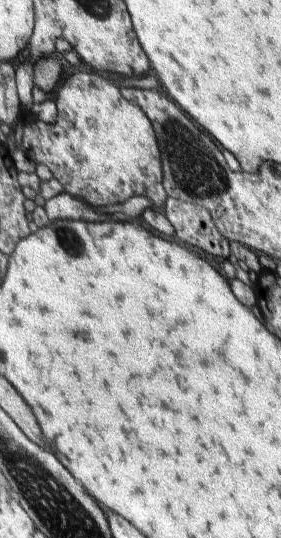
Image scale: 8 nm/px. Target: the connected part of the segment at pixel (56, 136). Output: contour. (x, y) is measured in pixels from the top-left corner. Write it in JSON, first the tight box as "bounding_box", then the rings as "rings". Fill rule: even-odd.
{"bounding_box":[20,72,165,209],"rings":[[[78,72],[71,75],[57,92],[57,117],[54,124],[33,120],[23,123],[23,142],[20,148],[36,164],[43,164],[62,185],[64,193],[78,197],[91,206],[123,204],[136,194],[147,197],[154,208],[163,209],[165,194],[157,136],[144,110],[123,96],[120,87],[99,74]]]}

